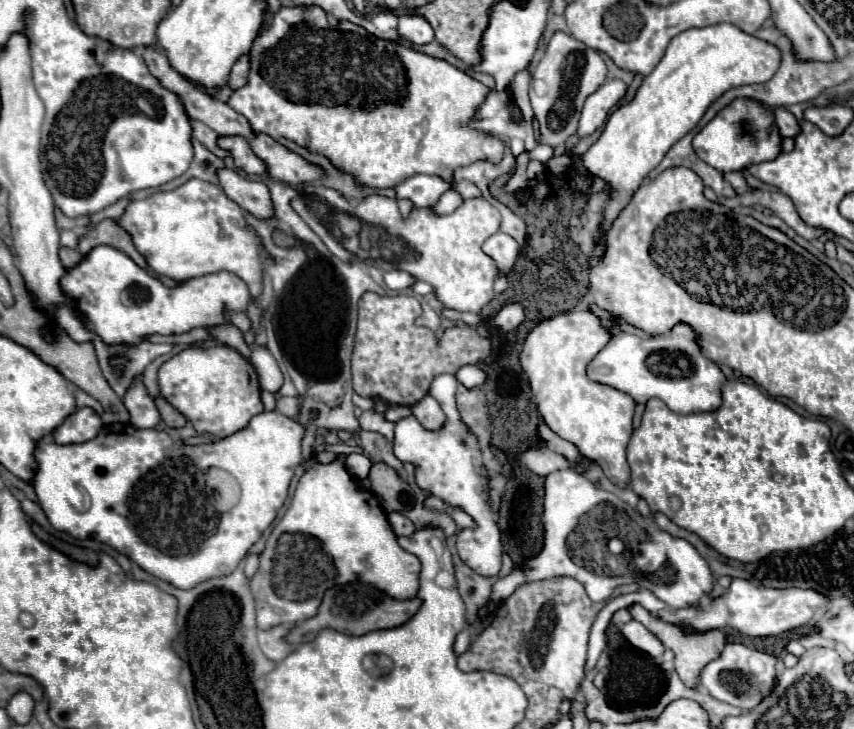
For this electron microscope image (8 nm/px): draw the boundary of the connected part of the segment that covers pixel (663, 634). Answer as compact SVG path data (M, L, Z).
M632 604L630 608L630 614L634 620L642 622L650 632L654 632L662 644L666 648L670 648L674 654L676 654L676 660L674 660L674 666L676 666L676 672L680 674L682 682L686 682L686 686L696 686L696 678L702 670L702 666L706 666L706 662L718 658L718 654L722 652L724 644L726 644L726 630L724 628L714 628L714 630L696 630L692 626L684 626L684 624L672 624L672 622L664 622L660 618L656 618L654 614L650 614L646 608L642 608L640 604Z

